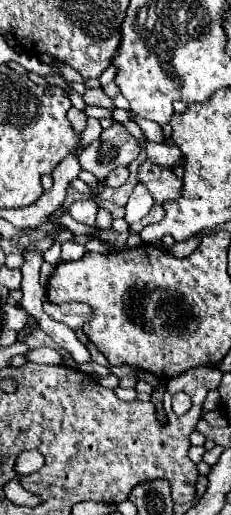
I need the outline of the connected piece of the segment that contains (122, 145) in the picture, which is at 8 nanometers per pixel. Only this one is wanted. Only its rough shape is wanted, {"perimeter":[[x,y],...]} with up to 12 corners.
{"perimeter":[[120,122],[82,150],[80,166],[104,180],[128,166],[140,144]]}

